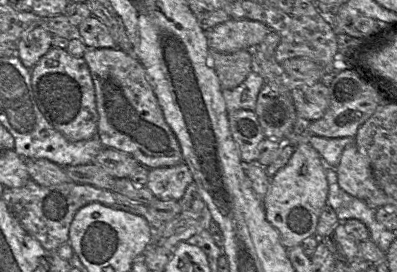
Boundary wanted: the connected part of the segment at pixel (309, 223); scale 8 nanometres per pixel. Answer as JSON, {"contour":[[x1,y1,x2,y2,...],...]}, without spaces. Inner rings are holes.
{"contour":[[308,141,299,142,288,163,271,178,270,187,263,199,266,218,278,230,281,243,286,249,301,245,305,239,316,234,328,193,322,157]]}

